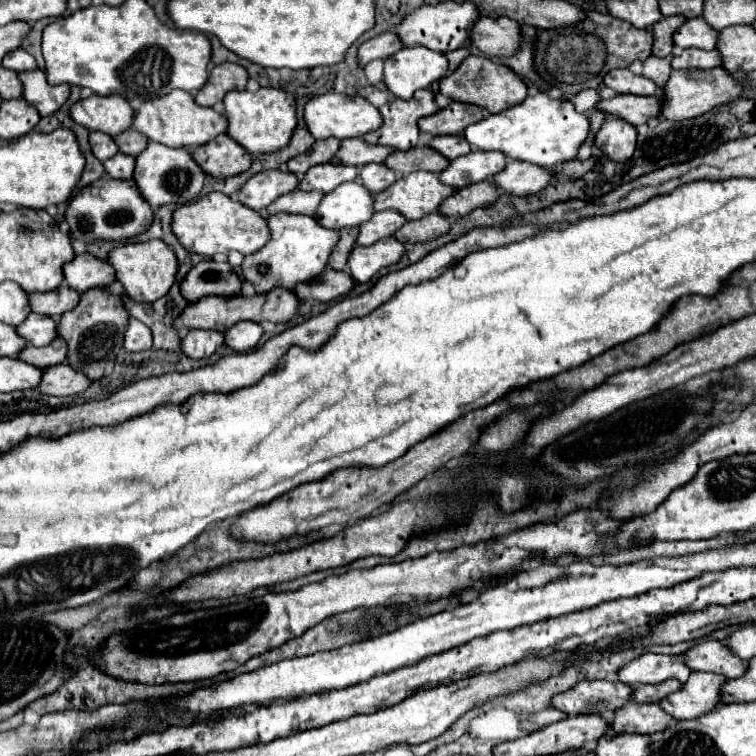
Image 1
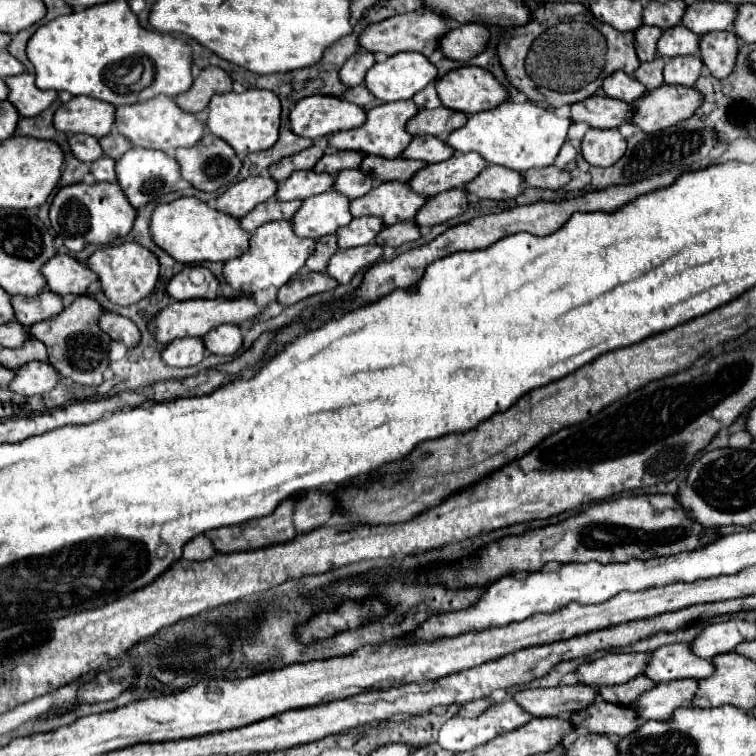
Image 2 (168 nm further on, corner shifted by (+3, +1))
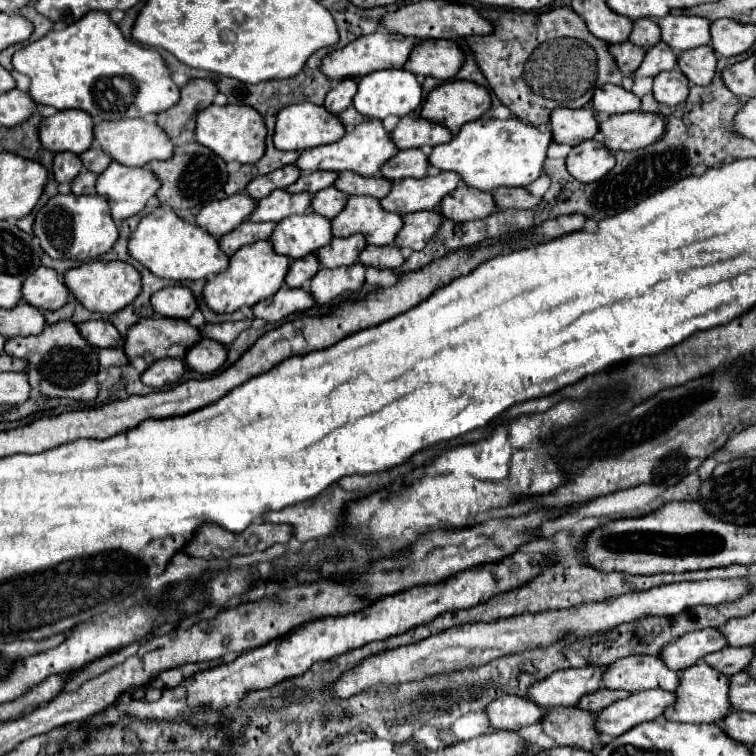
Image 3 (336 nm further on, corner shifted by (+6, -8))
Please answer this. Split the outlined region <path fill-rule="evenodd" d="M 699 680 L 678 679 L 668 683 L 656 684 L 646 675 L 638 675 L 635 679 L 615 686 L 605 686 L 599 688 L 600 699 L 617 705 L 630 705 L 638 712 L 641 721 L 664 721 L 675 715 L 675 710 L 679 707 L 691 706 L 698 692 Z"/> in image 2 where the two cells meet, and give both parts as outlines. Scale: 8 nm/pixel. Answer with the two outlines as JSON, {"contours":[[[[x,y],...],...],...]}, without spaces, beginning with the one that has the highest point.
{"contours":[[[[638,675],[635,679],[615,686],[605,686],[599,688],[600,699],[617,705],[630,705],[636,704],[639,697],[646,691],[653,690],[656,683],[649,679],[646,675]]],[[[678,679],[657,684],[651,691],[639,697],[633,707],[641,721],[664,721],[675,715],[679,707],[691,706],[698,692],[699,680]]]]}

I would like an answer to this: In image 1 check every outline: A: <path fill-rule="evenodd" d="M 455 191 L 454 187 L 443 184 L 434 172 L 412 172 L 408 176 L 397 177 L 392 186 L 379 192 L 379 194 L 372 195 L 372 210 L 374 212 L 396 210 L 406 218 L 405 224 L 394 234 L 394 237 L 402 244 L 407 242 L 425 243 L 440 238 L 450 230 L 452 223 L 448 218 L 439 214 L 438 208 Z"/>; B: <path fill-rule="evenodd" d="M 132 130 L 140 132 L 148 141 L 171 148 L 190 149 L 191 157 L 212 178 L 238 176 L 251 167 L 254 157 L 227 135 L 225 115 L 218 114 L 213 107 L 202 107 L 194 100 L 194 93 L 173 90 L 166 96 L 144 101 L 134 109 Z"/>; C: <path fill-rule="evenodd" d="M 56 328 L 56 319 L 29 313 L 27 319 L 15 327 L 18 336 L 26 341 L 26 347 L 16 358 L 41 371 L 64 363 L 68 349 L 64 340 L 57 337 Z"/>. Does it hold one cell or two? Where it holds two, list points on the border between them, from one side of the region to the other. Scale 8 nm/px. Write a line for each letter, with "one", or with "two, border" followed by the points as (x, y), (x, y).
A: two, border (437, 212), (430, 212), (417, 219), (406, 221)
B: two, border (225, 133), (220, 132), (212, 139), (197, 145), (191, 150)
C: two, border (56, 337), (44, 345), (26, 345)

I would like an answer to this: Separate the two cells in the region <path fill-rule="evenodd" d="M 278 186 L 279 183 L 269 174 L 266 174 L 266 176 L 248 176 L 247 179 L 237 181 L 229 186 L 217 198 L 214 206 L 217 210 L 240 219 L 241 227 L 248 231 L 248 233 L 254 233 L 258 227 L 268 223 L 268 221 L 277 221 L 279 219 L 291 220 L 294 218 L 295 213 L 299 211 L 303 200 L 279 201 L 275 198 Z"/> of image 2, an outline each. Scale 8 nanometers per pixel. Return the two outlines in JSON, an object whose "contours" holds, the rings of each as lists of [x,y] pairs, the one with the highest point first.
{"contours":[[[[269,174],[254,175],[235,182],[220,194],[214,203],[217,210],[237,219],[242,219],[258,206],[275,198],[279,183]]],[[[276,198],[259,203],[248,215],[240,219],[240,225],[248,233],[254,233],[258,227],[279,219],[291,220],[295,213],[299,211],[303,200],[279,201]]]]}

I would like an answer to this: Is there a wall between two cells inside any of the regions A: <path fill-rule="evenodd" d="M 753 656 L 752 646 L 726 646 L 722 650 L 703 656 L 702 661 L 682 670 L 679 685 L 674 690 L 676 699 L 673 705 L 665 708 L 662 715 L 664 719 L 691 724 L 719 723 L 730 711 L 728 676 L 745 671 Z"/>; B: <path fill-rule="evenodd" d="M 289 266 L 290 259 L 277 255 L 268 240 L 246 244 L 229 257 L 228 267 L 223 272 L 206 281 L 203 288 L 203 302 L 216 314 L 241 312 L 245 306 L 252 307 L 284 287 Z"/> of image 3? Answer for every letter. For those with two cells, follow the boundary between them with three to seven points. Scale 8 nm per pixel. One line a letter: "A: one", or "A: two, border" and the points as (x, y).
A: two, border (701, 661), (714, 669), (727, 676)
B: one

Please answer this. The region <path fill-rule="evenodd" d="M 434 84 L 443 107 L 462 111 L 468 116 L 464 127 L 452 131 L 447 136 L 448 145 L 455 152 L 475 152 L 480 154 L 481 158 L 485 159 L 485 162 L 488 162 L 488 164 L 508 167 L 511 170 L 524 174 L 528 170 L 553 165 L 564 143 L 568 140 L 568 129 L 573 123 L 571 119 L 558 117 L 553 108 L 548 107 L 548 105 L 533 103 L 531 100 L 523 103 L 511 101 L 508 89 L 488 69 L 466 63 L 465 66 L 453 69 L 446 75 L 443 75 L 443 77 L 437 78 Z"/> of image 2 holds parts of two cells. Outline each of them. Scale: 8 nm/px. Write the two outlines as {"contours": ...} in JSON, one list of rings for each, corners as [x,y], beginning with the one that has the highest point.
{"contours":[[[[466,63],[465,66],[453,69],[443,77],[437,78],[434,84],[443,107],[462,111],[467,116],[495,109],[511,99],[508,89],[496,79],[492,72],[479,66],[473,66],[471,63]]],[[[509,100],[495,109],[468,116],[464,127],[452,131],[447,136],[447,142],[455,152],[475,152],[488,164],[508,167],[524,174],[528,170],[553,165],[568,140],[568,129],[572,123],[571,119],[558,117],[548,105],[531,100],[523,103]]]]}

